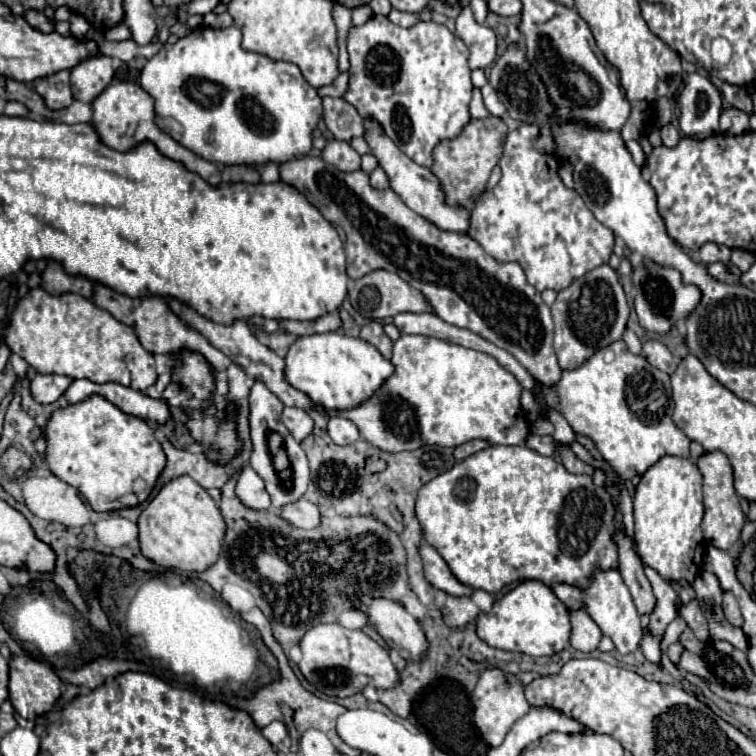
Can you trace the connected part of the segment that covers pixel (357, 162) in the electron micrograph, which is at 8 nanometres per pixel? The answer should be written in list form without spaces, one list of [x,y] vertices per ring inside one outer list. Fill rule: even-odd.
[[[329,141],[325,151],[323,151],[323,159],[331,165],[335,165],[339,171],[357,171],[361,169],[361,155],[345,141]]]

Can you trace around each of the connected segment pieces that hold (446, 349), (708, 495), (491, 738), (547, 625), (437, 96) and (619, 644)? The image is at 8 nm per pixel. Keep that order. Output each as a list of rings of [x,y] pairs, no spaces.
[[[401,335],[401,339],[395,341],[391,363],[395,365],[395,375],[391,375],[367,403],[349,411],[325,411],[321,407],[317,409],[329,417],[341,415],[351,419],[359,427],[363,439],[389,453],[413,451],[423,445],[459,447],[473,439],[483,439],[501,445],[525,445],[529,437],[529,423],[521,409],[523,387],[491,355],[435,337]]]
[[[721,451],[703,453],[697,461],[697,467],[703,475],[703,499],[705,499],[705,517],[701,523],[703,535],[711,545],[727,551],[733,547],[733,543],[739,541],[739,533],[745,523],[741,505],[739,505],[739,497],[733,489],[733,467],[731,467],[727,455]]]
[[[487,669],[481,673],[477,687],[473,691],[473,723],[479,729],[481,737],[487,741],[487,745],[497,747],[503,743],[507,731],[511,729],[511,725],[523,717],[525,713],[531,711],[529,701],[525,699],[523,693],[523,685],[513,681],[509,673],[505,673],[503,669]]]
[[[523,581],[513,591],[497,599],[487,613],[477,617],[477,633],[487,645],[525,655],[555,655],[569,643],[569,611],[555,593],[541,581]]]
[[[373,15],[365,25],[351,27],[349,39],[349,91],[345,99],[359,111],[363,119],[381,125],[383,133],[415,163],[423,167],[433,165],[433,149],[447,139],[455,139],[471,123],[469,101],[471,101],[471,69],[469,69],[469,49],[451,33],[445,25],[437,23],[417,23],[411,29],[393,25],[383,15]]]
[[[595,567],[589,587],[581,589],[581,601],[583,601],[583,611],[587,611],[587,615],[601,627],[601,631],[613,639],[619,653],[625,655],[639,647],[639,641],[643,637],[639,615],[631,601],[631,593],[629,593],[627,585],[623,583],[621,573],[617,569],[605,571],[605,569]]]

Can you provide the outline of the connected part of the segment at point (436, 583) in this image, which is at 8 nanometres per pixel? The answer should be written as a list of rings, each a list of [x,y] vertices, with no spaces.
[[[421,543],[419,555],[421,555],[421,561],[423,561],[423,575],[425,575],[427,583],[431,583],[435,589],[441,589],[441,591],[445,591],[449,595],[455,595],[455,597],[471,595],[471,587],[461,585],[453,577],[451,569],[443,561],[443,557],[431,545]]]

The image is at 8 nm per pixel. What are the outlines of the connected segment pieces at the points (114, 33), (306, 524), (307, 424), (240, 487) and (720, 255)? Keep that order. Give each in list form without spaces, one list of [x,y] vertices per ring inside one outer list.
[[[125,23],[115,25],[115,29],[105,31],[105,35],[109,35],[109,41],[127,41],[127,39],[131,39],[131,31],[127,29]]]
[[[299,499],[291,505],[283,505],[279,517],[283,517],[285,521],[289,521],[295,527],[303,527],[303,529],[313,529],[319,525],[319,509],[317,505],[309,503],[307,499]]]
[[[285,407],[281,421],[297,441],[303,441],[313,431],[313,419],[299,407]]]
[[[249,463],[243,467],[243,471],[239,475],[235,493],[251,509],[269,509],[269,505],[271,505],[271,499],[267,497],[263,479],[255,473],[255,469],[251,469]]]
[[[705,243],[699,251],[699,257],[705,265],[709,263],[715,263],[715,261],[723,261],[727,263],[729,261],[729,249],[727,247],[721,247],[721,245],[715,245],[715,243]]]

